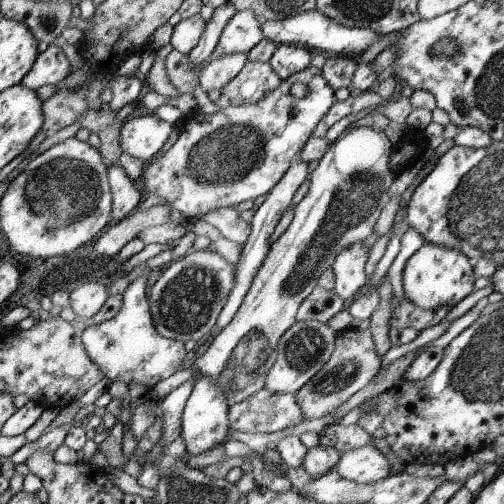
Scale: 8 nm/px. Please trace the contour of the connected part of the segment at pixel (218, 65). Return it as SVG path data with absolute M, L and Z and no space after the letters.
M223 54L219 58L214 58L201 69L198 76L198 86L205 94L207 92L225 86L231 78L243 68L247 61L245 54Z

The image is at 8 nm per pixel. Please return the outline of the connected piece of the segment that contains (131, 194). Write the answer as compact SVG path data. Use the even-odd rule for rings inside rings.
M119 164L106 166L106 170L112 200L110 220L116 223L138 208L141 200L144 198L144 193L125 174L125 171Z

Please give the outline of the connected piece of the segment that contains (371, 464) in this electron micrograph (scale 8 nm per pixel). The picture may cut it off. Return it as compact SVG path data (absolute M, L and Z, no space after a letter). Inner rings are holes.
M361 446L340 454L334 469L355 484L371 484L391 476L385 456L374 446Z

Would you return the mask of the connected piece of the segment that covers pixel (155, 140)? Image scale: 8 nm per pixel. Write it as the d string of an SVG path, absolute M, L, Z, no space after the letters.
M154 114L130 118L120 128L120 151L146 164L161 150L172 129Z

